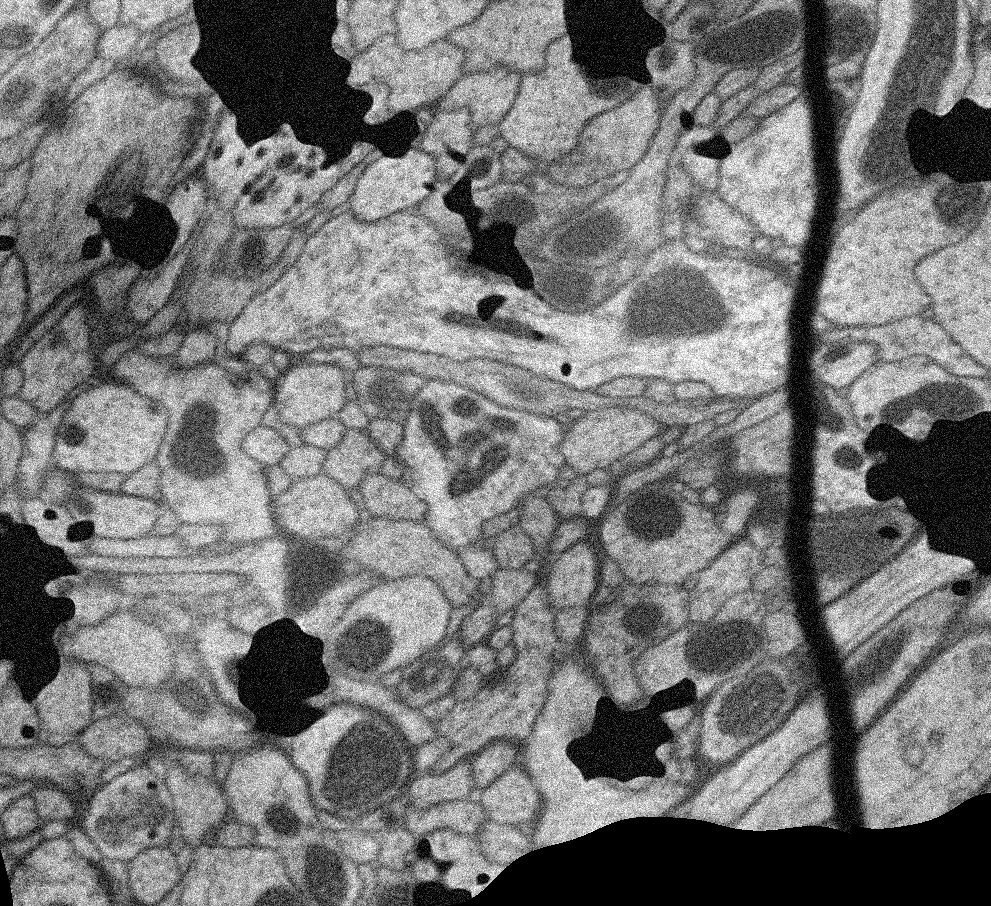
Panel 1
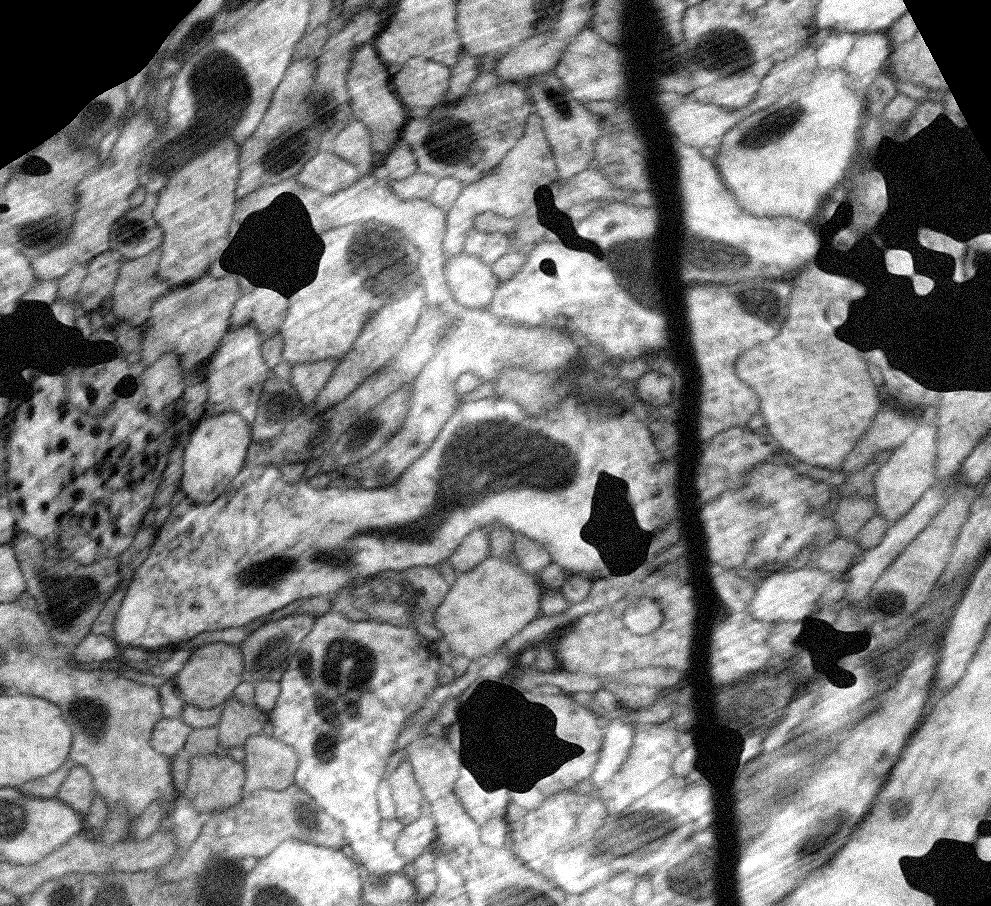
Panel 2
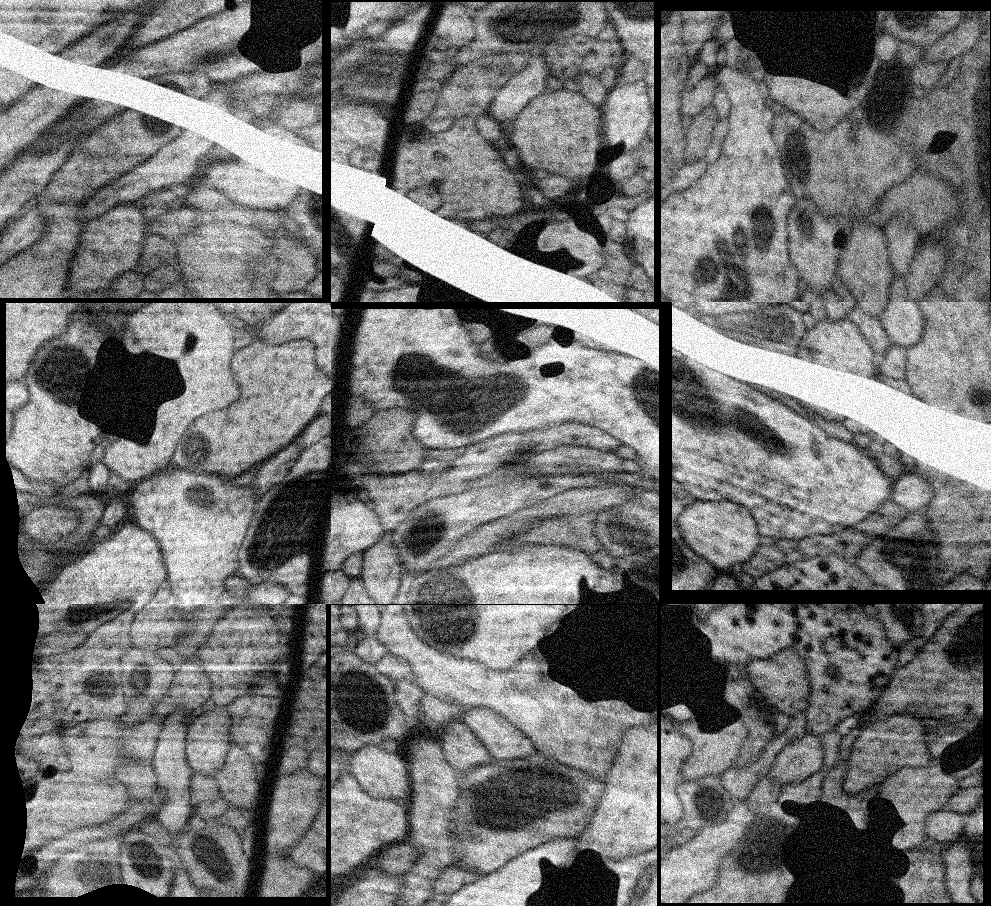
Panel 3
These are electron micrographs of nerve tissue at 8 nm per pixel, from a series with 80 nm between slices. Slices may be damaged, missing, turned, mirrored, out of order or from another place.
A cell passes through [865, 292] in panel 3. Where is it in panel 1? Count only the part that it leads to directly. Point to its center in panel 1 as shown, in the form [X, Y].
[318, 507]

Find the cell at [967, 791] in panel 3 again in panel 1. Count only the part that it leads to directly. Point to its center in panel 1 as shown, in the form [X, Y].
[103, 7]

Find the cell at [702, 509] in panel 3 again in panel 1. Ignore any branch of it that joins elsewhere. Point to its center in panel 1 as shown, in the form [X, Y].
[396, 180]

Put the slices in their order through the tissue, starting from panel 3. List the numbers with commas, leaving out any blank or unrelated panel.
3, 2, 1

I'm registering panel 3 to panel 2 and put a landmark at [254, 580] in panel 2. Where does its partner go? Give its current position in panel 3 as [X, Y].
[751, 422]

